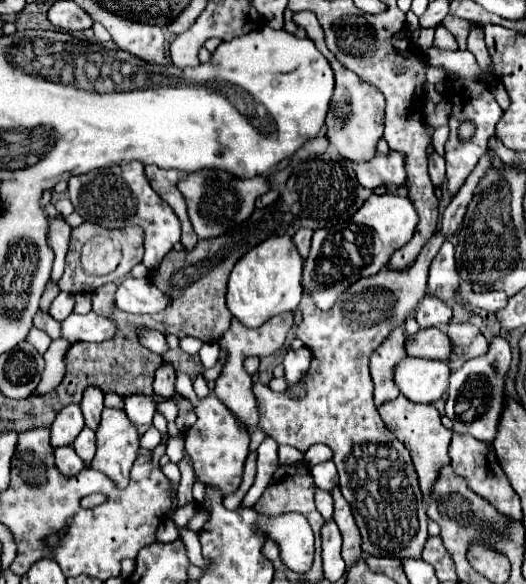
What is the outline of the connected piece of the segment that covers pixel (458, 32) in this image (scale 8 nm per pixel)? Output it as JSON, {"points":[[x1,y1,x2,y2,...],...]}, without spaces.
{"points":[[445,17,445,21,443,21,443,25,453,33,453,37,455,37,455,41,457,41,457,45,459,45,459,49,467,49,467,37,469,37,469,31,471,31,471,27,479,27,477,23,471,23,471,21,467,21,467,19,457,19,457,17]]}

